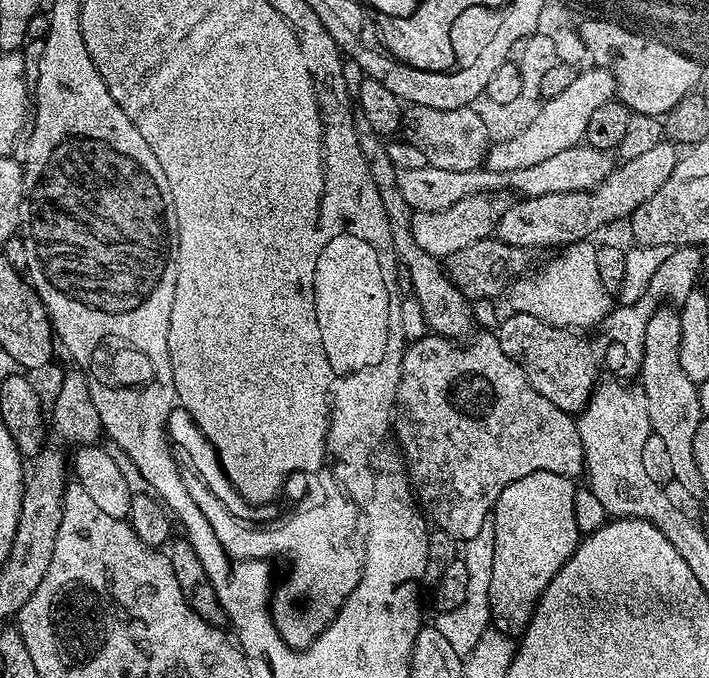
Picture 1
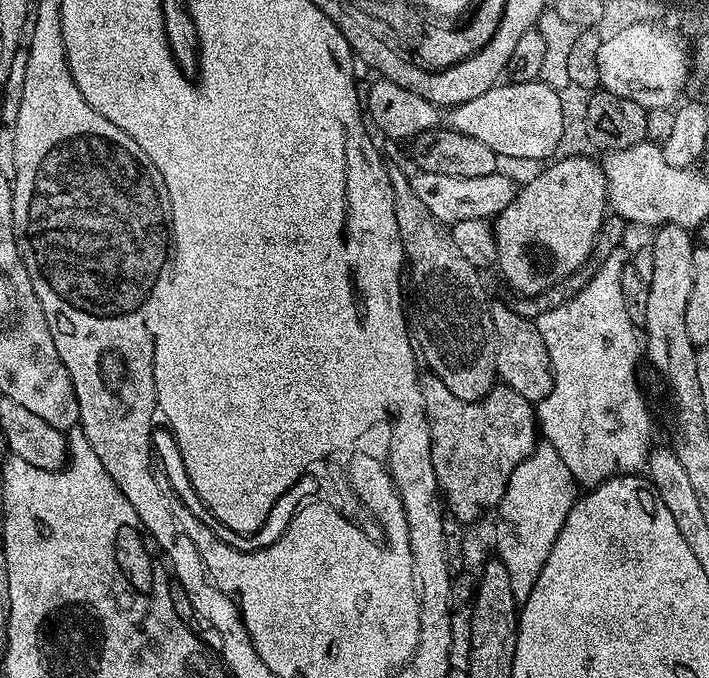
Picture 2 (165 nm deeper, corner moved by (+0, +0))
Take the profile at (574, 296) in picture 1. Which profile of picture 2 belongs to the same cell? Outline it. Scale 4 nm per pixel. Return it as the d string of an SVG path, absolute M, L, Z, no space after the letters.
M619 251L609 252L608 257L601 262L600 269L586 282L586 286L581 292L574 294L574 298L570 298L568 302L562 302L562 306L558 306L554 310L546 310L534 320L538 334L542 334L542 342L546 342L546 350L550 354L552 363L550 394L546 394L546 398L535 405L538 428L546 443L554 446L558 458L562 458L562 462L566 462L570 474L580 486L595 486L603 484L611 476L630 476L639 473L645 467L646 457L654 444L652 441L652 416L648 413L648 406L644 402L643 394L640 393L640 384L636 381L636 359L639 356L641 359L642 356L642 340L638 335L637 325L632 324L630 314L626 314L626 302L622 302L622 270L626 264L625 261L620 261L620 255Z

